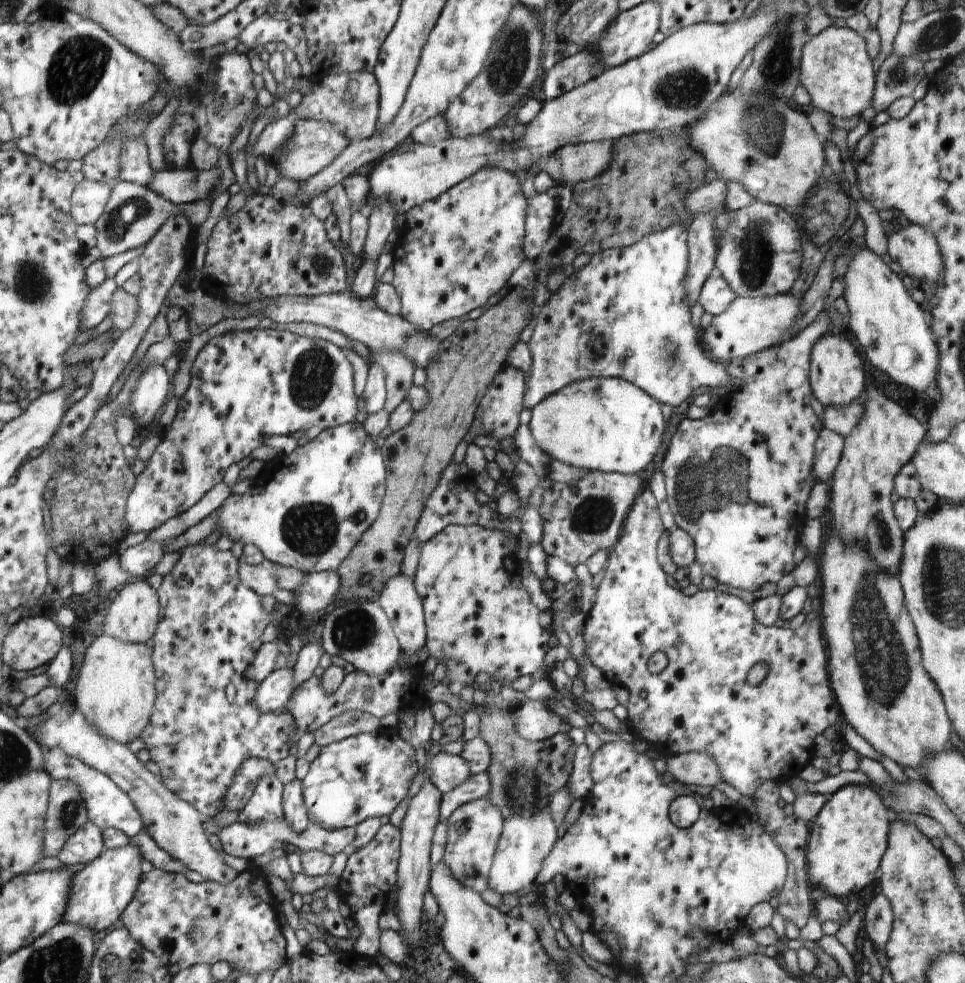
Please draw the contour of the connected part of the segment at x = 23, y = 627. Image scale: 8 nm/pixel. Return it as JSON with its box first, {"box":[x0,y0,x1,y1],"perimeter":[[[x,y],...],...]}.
{"box":[1,614,62,670],"perimeter":[[[46,614],[26,616],[10,626],[1,657],[11,670],[34,670],[48,664],[62,646],[62,632]]]}

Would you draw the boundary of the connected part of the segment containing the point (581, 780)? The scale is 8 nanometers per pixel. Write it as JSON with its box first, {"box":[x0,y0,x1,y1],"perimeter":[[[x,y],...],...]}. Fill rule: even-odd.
{"box":[567,743,593,800],"perimeter":[[[586,743],[577,746],[573,760],[573,769],[567,784],[571,797],[575,800],[588,798],[588,794],[593,785],[590,772],[592,752],[588,750]]]}

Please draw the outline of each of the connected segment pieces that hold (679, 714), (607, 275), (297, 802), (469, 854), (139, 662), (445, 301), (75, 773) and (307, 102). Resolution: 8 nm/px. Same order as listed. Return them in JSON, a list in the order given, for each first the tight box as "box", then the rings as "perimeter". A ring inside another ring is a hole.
[{"box":[584,485,842,796],"perimeter":[[[646,485],[636,497],[635,503],[632,504],[630,512],[627,514],[626,522],[623,526],[623,534],[618,542],[609,550],[608,558],[604,567],[605,576],[599,586],[596,587],[596,602],[587,613],[587,620],[584,630],[584,646],[585,655],[588,662],[592,662],[596,668],[600,668],[604,678],[611,684],[626,688],[630,693],[627,703],[627,719],[626,723],[630,732],[635,738],[646,741],[650,749],[654,749],[661,757],[667,757],[680,753],[701,753],[705,752],[715,759],[718,770],[720,771],[721,780],[733,786],[743,796],[751,796],[755,793],[756,788],[763,782],[772,781],[776,784],[786,783],[792,777],[798,776],[799,770],[804,768],[803,765],[796,763],[794,756],[796,750],[800,752],[800,748],[808,751],[811,759],[815,757],[814,738],[818,734],[823,734],[826,727],[836,724],[838,719],[842,717],[841,708],[835,699],[835,694],[831,689],[829,681],[829,672],[827,670],[827,642],[823,637],[821,614],[810,611],[805,614],[802,624],[794,630],[784,629],[778,626],[765,627],[759,623],[754,616],[751,604],[747,604],[738,596],[720,590],[705,590],[700,588],[694,595],[687,597],[680,589],[675,589],[666,581],[666,573],[662,571],[662,567],[656,559],[656,544],[664,531],[660,513],[656,499],[649,487]],[[657,650],[664,652],[668,657],[668,665],[663,670],[661,676],[650,673],[647,669],[648,658]],[[757,662],[766,662],[768,664],[768,675],[759,684],[752,686],[746,681],[748,670]]]},{"box":[523,223,731,409],"perimeter":[[[677,223],[661,232],[653,232],[650,235],[646,235],[639,242],[629,247],[617,247],[606,251],[600,250],[600,252],[593,255],[588,264],[566,277],[562,286],[554,294],[551,294],[550,299],[542,306],[540,313],[535,318],[532,336],[526,343],[531,354],[531,367],[525,377],[523,408],[533,409],[544,398],[558,392],[558,390],[563,389],[571,382],[598,376],[604,378],[616,377],[631,382],[646,392],[646,394],[649,394],[655,401],[658,401],[660,404],[670,404],[672,408],[682,404],[684,400],[689,400],[688,397],[697,388],[702,388],[702,386],[704,388],[722,388],[722,386],[730,384],[731,377],[726,373],[726,364],[715,361],[707,354],[701,345],[700,331],[694,330],[690,321],[690,308],[687,305],[684,290],[688,253],[687,228]]]},{"box":[283,779,312,834],"perimeter":[[[294,779],[285,784],[283,789],[283,819],[290,828],[300,834],[312,823],[303,798],[303,784],[298,779]]]},{"box":[442,797,503,893],"perimeter":[[[482,797],[460,805],[447,820],[447,843],[442,861],[461,885],[481,893],[487,888],[496,843],[503,830],[502,812],[489,801],[488,797]]]},{"box":[72,633,157,745],"perimeter":[[[100,633],[85,652],[72,700],[76,710],[82,712],[101,735],[128,745],[150,724],[157,701],[156,682],[148,644],[125,643]]]},{"box":[391,167,527,333],"perimeter":[[[486,167],[450,187],[439,197],[406,212],[401,239],[391,250],[391,267],[394,270],[391,285],[399,294],[400,316],[426,333],[441,322],[466,318],[487,307],[525,260],[526,209],[527,198],[522,193],[520,181],[508,171]]]},{"box":[41,746,142,838],"perimeter":[[[42,746],[41,749],[44,759],[43,768],[51,775],[52,779],[66,779],[79,786],[83,801],[86,803],[88,821],[92,821],[92,824],[95,824],[101,831],[110,827],[121,830],[128,838],[132,838],[140,832],[142,822],[140,822],[141,814],[138,808],[136,808],[132,798],[107,774],[88,766],[79,758],[68,756],[62,749],[42,748]]]},{"box":[293,72,380,141],"perimeter":[[[371,72],[328,74],[320,81],[306,82],[303,89],[303,101],[293,112],[298,119],[332,123],[351,141],[370,138],[377,131],[380,93],[378,81]]]}]

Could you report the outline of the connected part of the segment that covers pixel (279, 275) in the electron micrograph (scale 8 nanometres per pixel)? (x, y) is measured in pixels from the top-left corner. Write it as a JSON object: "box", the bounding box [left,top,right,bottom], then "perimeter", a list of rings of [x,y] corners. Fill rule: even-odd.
{"box":[201,192,348,305],"perimeter":[[[256,192],[241,210],[216,222],[207,242],[201,278],[224,284],[227,300],[239,305],[258,299],[317,297],[348,290],[342,254],[328,240],[324,224],[310,208],[280,206],[271,195]]]}

